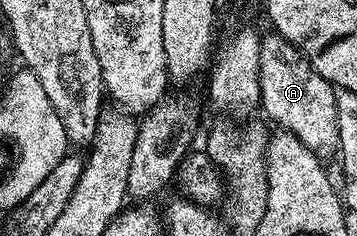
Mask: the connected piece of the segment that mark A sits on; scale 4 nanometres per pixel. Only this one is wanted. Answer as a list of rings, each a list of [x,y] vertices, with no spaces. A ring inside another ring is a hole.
[[[269,32],[269,35],[266,33],[261,39],[261,51],[259,52],[259,88],[261,89],[261,101],[259,103],[260,109],[265,109],[264,117],[268,119],[270,123],[274,122],[274,127],[280,128],[287,131],[289,134],[293,134],[299,139],[307,148],[313,150],[314,154],[318,156],[326,156],[338,149],[339,143],[337,140],[337,95],[338,91],[334,86],[331,85],[327,80],[323,80],[323,76],[319,76],[319,72],[315,72],[315,68],[311,68],[309,59],[304,57],[298,49],[298,47],[293,46],[289,41],[283,36],[279,36],[275,32]]]

